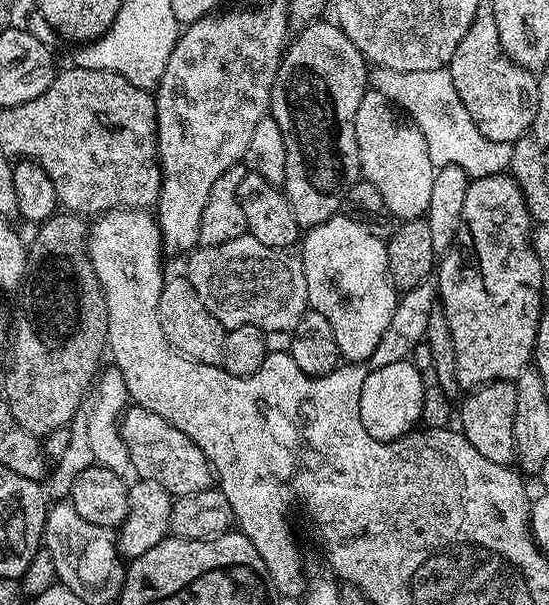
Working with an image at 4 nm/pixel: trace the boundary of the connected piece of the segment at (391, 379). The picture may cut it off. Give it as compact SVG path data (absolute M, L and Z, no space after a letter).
M403 360L370 370L362 378L360 388L360 424L364 424L364 432L381 442L394 442L411 433L417 427L414 425L422 422L425 391L422 373L414 367L413 361Z

